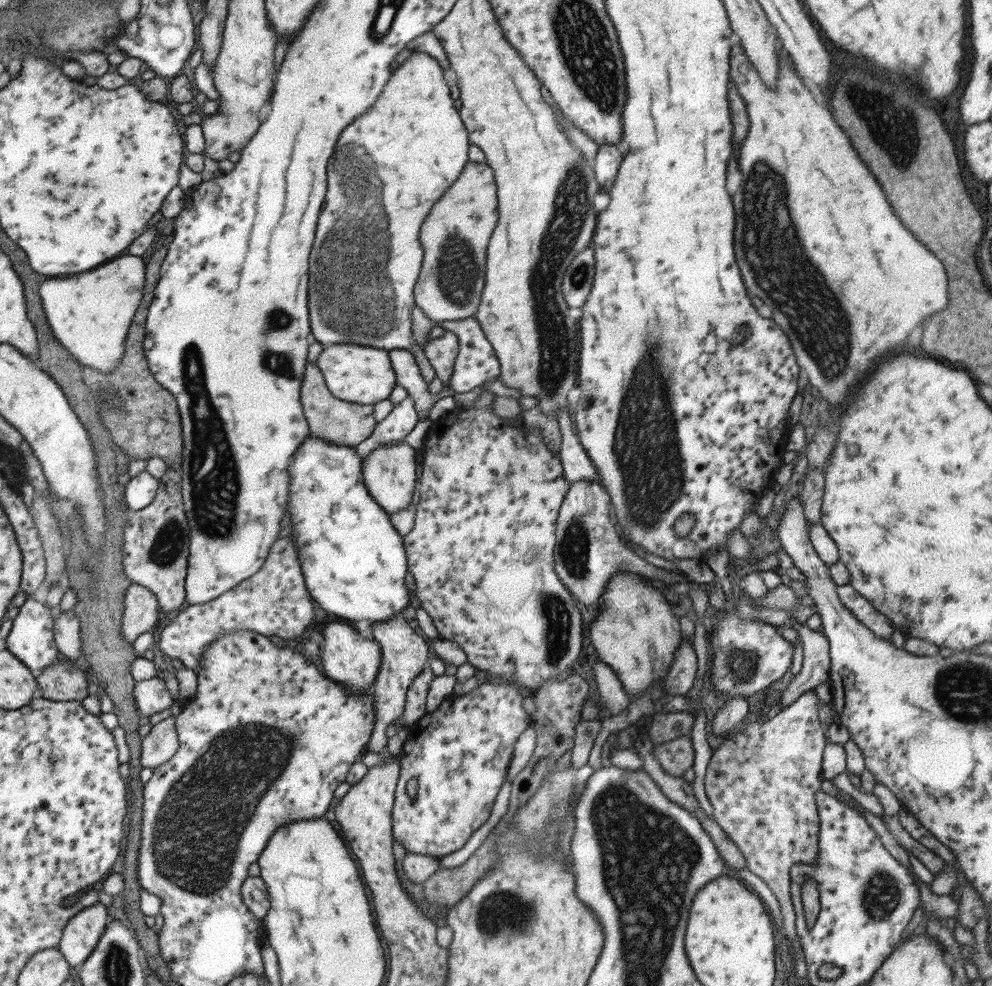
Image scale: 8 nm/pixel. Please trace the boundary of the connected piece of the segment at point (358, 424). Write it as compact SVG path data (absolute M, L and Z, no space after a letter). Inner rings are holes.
M315 363L304 366L301 384L301 403L304 416L312 435L326 440L326 443L353 447L363 442L376 425L371 405L348 403L335 398L324 384L321 371Z

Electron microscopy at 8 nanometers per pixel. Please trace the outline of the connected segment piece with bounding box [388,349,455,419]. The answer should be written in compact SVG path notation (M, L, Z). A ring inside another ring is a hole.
M391 349L388 351L388 359L396 384L403 386L408 397L414 402L414 409L419 418L428 416L432 406L443 396L452 397L455 392L449 389L441 389L432 395L423 380L420 368L417 366L414 356L405 349Z

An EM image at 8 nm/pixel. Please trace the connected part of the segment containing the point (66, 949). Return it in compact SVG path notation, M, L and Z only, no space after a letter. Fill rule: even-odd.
M97 903L83 909L67 923L58 946L74 970L82 966L99 944L111 922L108 903Z

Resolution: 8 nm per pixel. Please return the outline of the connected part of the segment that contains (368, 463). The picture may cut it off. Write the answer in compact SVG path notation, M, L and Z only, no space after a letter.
M405 441L379 445L362 460L362 482L369 496L390 516L411 503L415 486L414 449Z

